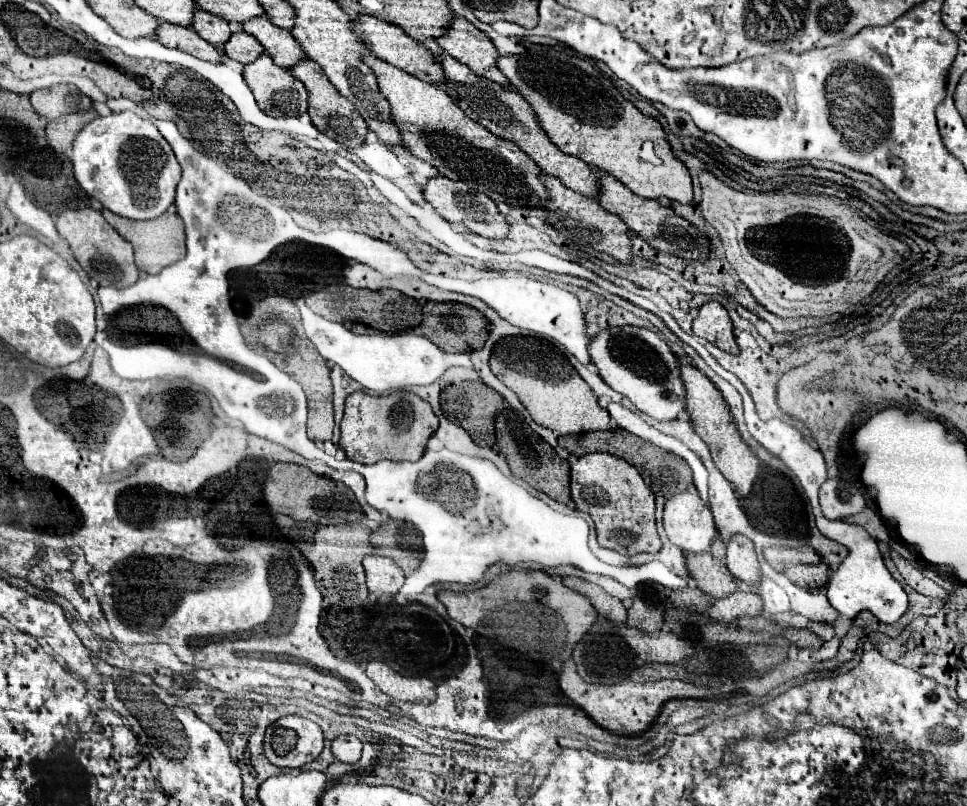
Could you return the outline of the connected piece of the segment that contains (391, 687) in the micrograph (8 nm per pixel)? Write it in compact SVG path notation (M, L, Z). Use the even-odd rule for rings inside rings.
M370 660L366 674L376 686L394 700L406 702L432 702L436 698L436 684L426 676L404 676L392 670L386 662Z

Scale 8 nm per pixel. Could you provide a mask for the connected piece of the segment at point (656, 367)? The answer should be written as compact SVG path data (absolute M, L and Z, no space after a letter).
M608 328L600 332L590 348L592 362L600 370L602 380L622 396L626 396L640 412L656 420L676 420L686 414L686 388L680 376L678 358L670 346L646 328Z

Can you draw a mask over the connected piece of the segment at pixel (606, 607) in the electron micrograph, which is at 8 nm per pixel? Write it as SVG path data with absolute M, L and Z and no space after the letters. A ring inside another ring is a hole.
M572 576L562 578L562 582L564 582L564 586L568 586L572 590L580 592L582 596L586 596L592 602L592 606L596 608L596 612L602 614L604 618L610 618L614 622L626 622L626 608L622 604L622 600L610 596L600 586L590 584L582 578L572 578Z

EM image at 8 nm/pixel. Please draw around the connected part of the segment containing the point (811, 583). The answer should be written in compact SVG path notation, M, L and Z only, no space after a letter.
M824 562L820 564L794 564L794 566L788 566L784 570L784 574L796 584L796 586L802 586L802 588L822 588L826 586L828 582L828 566Z

